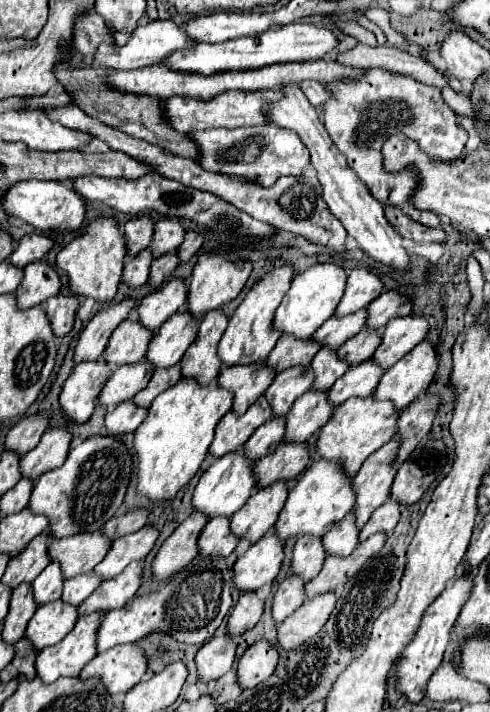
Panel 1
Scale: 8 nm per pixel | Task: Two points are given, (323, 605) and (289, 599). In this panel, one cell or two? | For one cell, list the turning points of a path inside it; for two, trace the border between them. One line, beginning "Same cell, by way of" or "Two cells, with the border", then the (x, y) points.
Two cells, with the border (279, 625), (286, 621), (287, 617), (295, 613), (305, 600)

